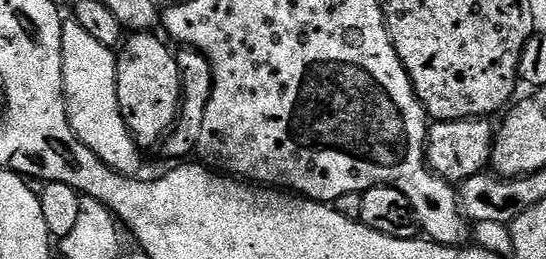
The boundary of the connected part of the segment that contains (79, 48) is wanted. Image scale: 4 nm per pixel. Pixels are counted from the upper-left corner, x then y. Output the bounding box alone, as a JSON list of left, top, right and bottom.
[62,22,142,177]

